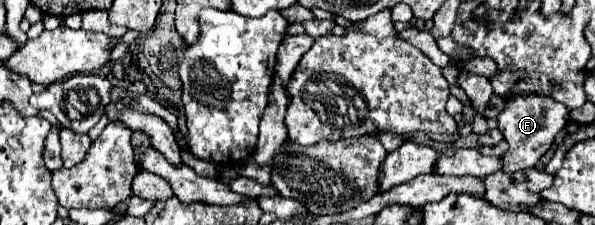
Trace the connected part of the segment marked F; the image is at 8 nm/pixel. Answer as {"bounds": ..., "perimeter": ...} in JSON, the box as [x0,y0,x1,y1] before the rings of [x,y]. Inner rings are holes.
{"bounds":[497,94,569,172],"perimeter":[[[523,94],[507,98],[505,110],[497,116],[497,128],[501,130],[503,138],[509,144],[509,152],[503,156],[503,172],[517,172],[533,168],[539,158],[551,148],[555,136],[563,130],[567,124],[569,110],[547,96],[535,96],[535,94]]]}

